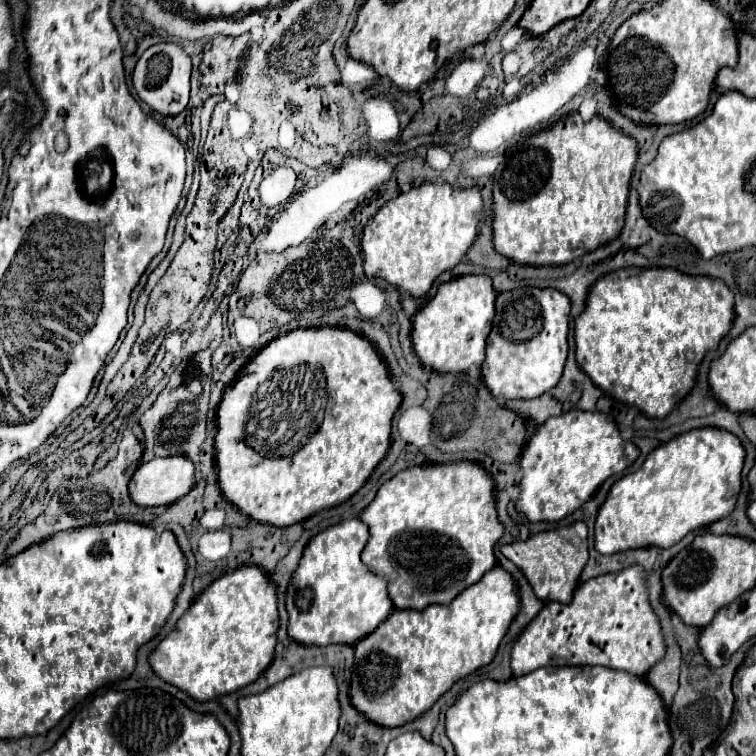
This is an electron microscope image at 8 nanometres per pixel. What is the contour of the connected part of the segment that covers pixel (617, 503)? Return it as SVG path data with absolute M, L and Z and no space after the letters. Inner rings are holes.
M716 427L690 429L662 443L644 465L616 481L598 511L596 549L604 555L646 545L670 547L690 531L732 515L742 489L746 451L740 439Z

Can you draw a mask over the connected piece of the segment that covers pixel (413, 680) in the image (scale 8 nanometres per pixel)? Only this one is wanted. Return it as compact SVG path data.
M494 567L484 573L484 577L464 589L450 601L448 607L432 605L422 611L396 609L376 631L354 645L356 651L356 671L352 677L352 703L356 709L364 711L368 719L384 727L400 727L408 721L418 719L426 713L458 679L474 673L476 669L488 665L496 649L506 635L510 623L520 611L520 591L508 571Z

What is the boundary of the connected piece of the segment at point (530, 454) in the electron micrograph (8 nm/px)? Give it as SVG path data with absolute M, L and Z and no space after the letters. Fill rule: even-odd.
M570 409L558 417L550 417L538 427L538 431L530 437L530 441L522 451L522 461L520 461L522 481L520 481L520 497L516 501L516 509L522 511L530 521L548 521L548 523L560 521L566 515L580 509L608 477L626 471L638 459L638 455L640 455L638 447L620 437L614 419L600 411Z

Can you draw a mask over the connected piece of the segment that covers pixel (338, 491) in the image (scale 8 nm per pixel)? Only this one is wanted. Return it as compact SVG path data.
M318 327L318 329L294 329L274 341L270 341L266 347L262 347L250 361L248 365L238 373L236 381L226 387L224 397L218 405L218 435L216 435L216 469L218 469L218 483L220 489L224 491L224 497L238 507L244 515L260 521L260 523L270 523L278 527L288 527L294 523L300 523L324 509L342 505L348 501L372 475L374 467L384 459L388 447L390 447L390 431L392 431L392 417L398 411L402 403L402 395L392 381L388 367L378 353L378 349L362 335L350 331L350 329L340 329L340 327Z

